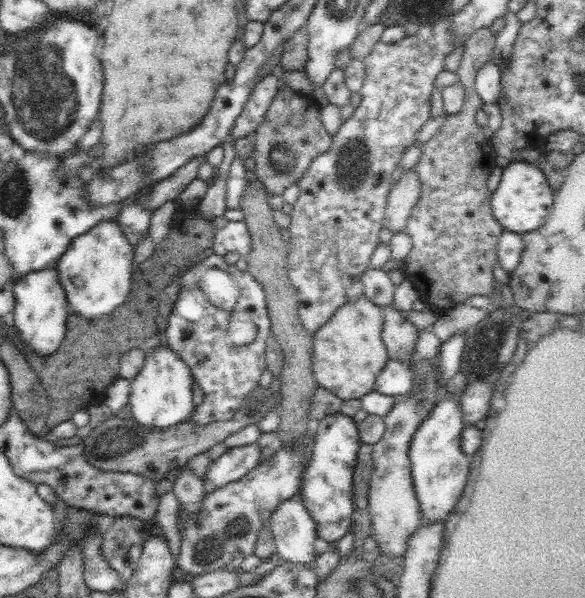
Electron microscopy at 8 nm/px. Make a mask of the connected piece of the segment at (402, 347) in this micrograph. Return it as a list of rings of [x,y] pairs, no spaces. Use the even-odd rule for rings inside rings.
[[[384,305],[381,306],[384,310],[384,324],[381,332],[384,344],[386,345],[387,354],[390,360],[401,360],[401,362],[407,362],[411,358],[412,351],[416,347],[416,341],[418,341],[419,330],[416,325],[412,324],[412,321],[408,320],[407,314],[398,310],[396,307]]]

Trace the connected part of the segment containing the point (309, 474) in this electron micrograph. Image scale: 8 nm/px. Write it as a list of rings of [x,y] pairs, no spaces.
[[[341,412],[324,416],[314,425],[314,444],[298,494],[312,515],[317,536],[332,543],[340,540],[352,524],[353,483],[356,480],[355,465],[361,439],[357,423]]]

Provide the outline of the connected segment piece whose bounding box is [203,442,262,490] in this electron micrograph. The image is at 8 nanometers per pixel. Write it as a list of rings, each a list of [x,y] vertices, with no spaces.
[[[258,442],[229,449],[214,462],[210,462],[203,478],[204,484],[212,490],[229,482],[240,480],[258,466],[260,452],[262,448]]]

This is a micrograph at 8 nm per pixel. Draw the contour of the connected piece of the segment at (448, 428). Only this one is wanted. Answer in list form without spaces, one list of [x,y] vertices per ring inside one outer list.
[[[446,393],[434,408],[410,441],[409,459],[411,475],[420,504],[420,510],[428,523],[444,521],[456,514],[464,503],[462,491],[469,476],[471,460],[462,452],[461,438],[464,428],[460,396]]]

